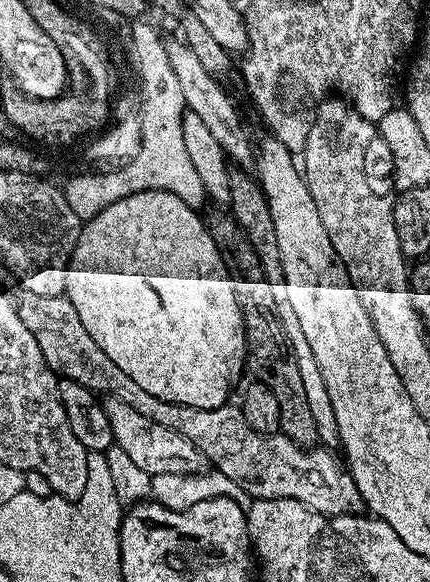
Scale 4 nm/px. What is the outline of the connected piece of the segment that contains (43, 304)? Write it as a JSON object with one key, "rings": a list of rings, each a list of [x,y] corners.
{"rings":[[[25,294],[22,297],[17,304],[17,313],[19,318],[23,318],[23,326],[27,326],[31,334],[35,334],[35,342],[39,342],[39,350],[43,350],[43,358],[52,372],[66,380],[79,382],[83,387],[90,388],[93,393],[100,394],[102,397],[127,402],[127,406],[139,410],[139,414],[151,418],[151,422],[159,422],[159,426],[167,426],[167,430],[175,430],[175,434],[183,434],[183,438],[187,438],[191,446],[198,448],[216,471],[231,478],[231,482],[239,485],[254,500],[294,500],[324,516],[347,516],[350,513],[361,514],[366,511],[365,501],[361,499],[348,467],[340,459],[337,461],[329,453],[332,451],[328,447],[318,446],[306,450],[291,442],[291,438],[286,436],[257,433],[247,424],[242,409],[237,406],[232,408],[232,403],[229,402],[221,408],[196,408],[155,398],[155,394],[147,394],[143,386],[131,382],[131,378],[127,378],[127,374],[123,374],[123,370],[119,370],[119,366],[115,366],[115,362],[111,362],[111,358],[103,354],[103,350],[99,350],[95,338],[87,334],[87,326],[79,322],[79,314],[75,314],[75,306],[71,306],[68,296]]]}

